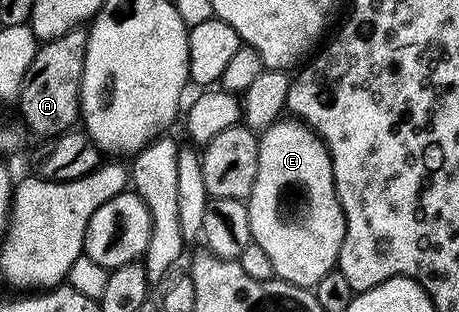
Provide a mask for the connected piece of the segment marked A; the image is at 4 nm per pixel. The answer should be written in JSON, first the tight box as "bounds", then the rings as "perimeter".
{"bounds":[16,30,87,138],"perimeter":[[[82,30],[66,32],[60,38],[43,43],[35,54],[16,105],[22,111],[23,122],[41,138],[61,136],[75,127],[74,119],[79,119],[86,38],[87,33]]]}

